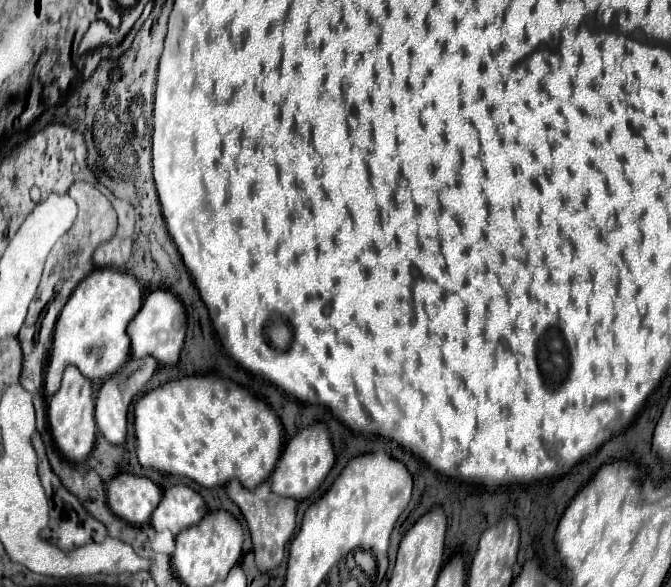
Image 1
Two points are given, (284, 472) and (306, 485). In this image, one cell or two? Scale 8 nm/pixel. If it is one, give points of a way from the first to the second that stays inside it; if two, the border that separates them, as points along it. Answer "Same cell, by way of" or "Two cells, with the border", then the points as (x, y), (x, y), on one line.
Same cell, by way of (306, 488)

